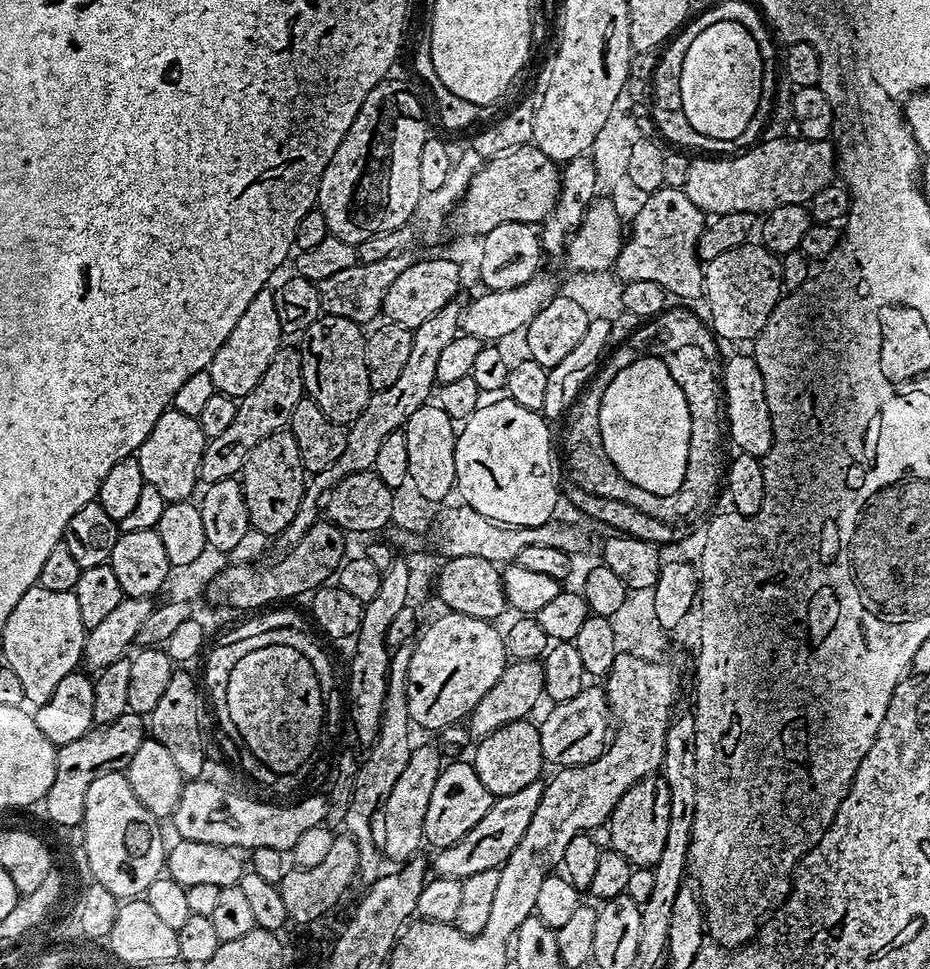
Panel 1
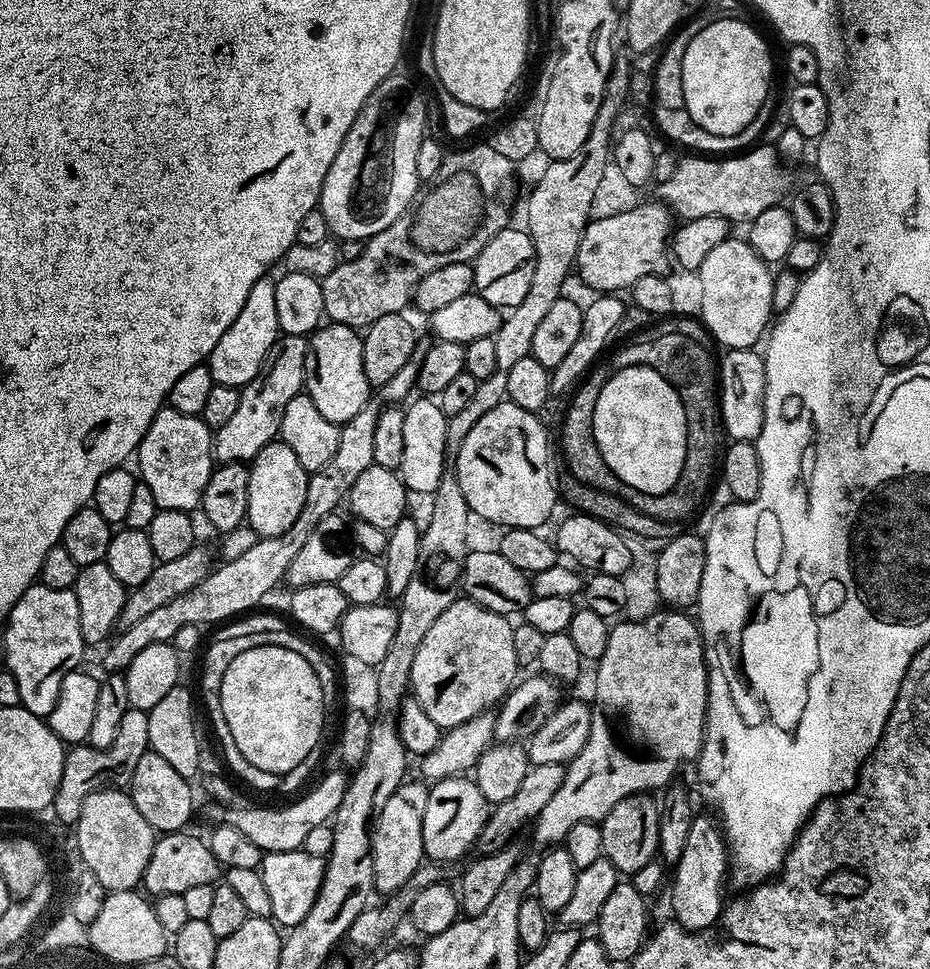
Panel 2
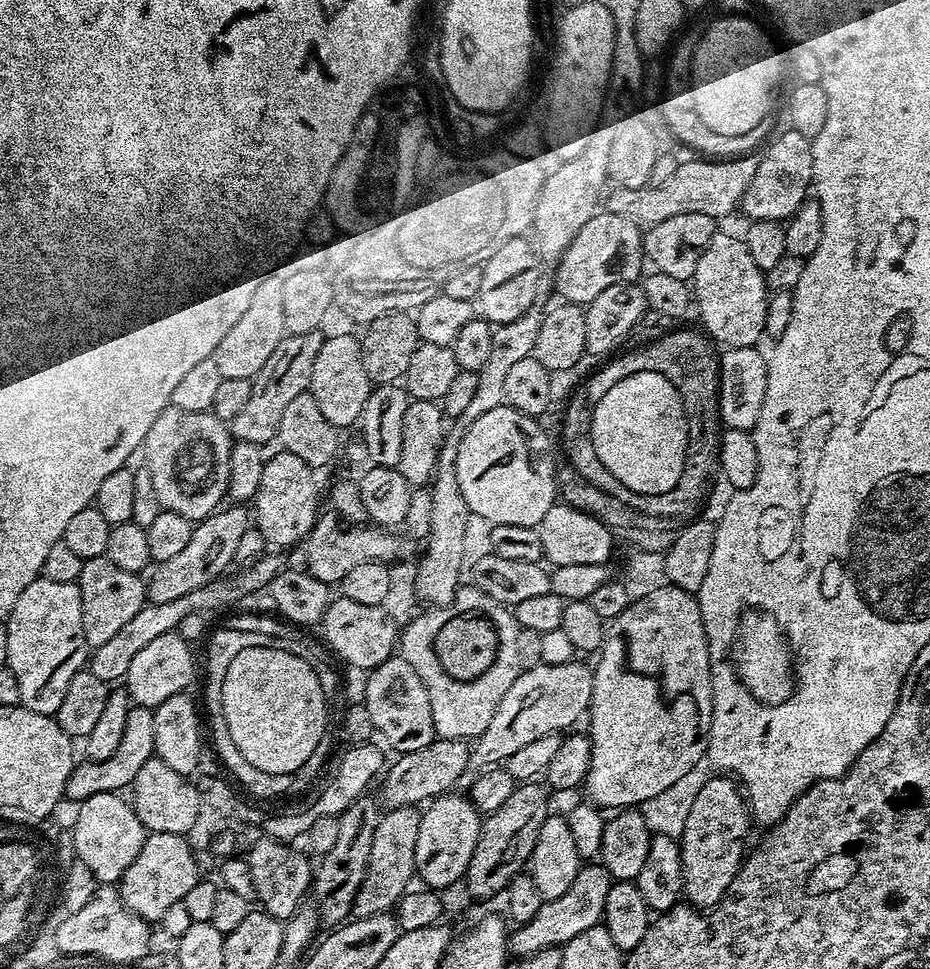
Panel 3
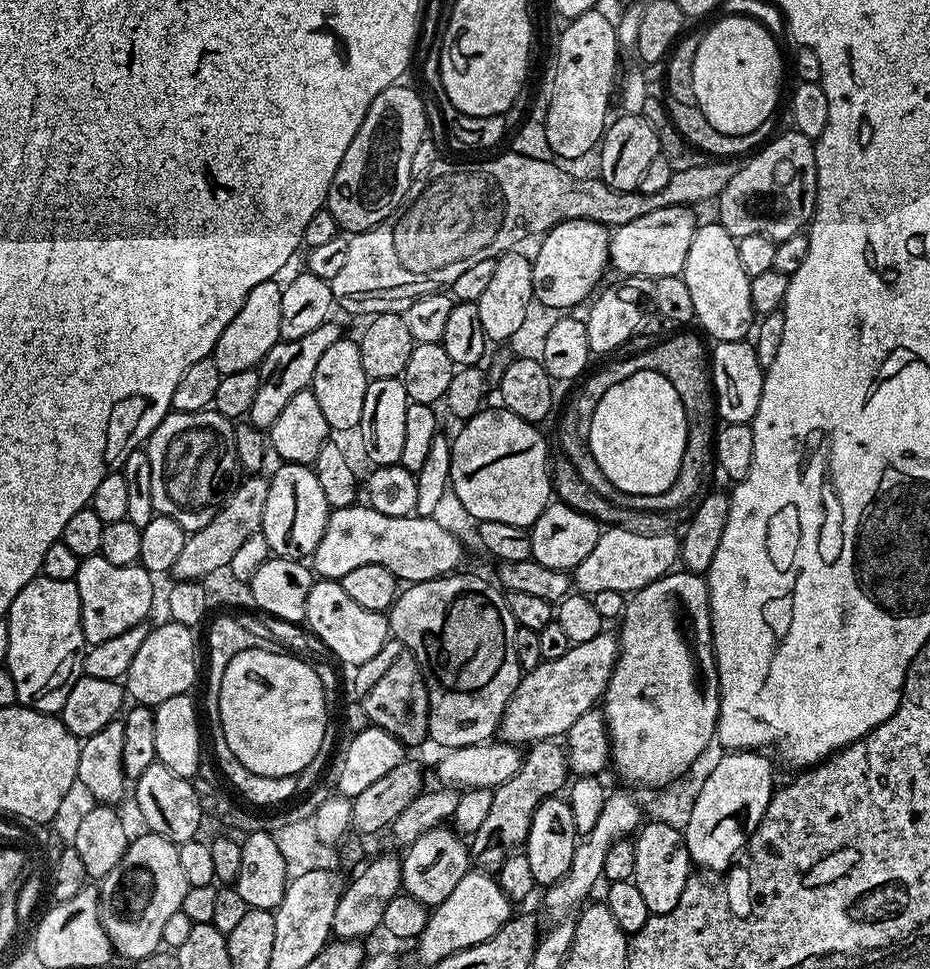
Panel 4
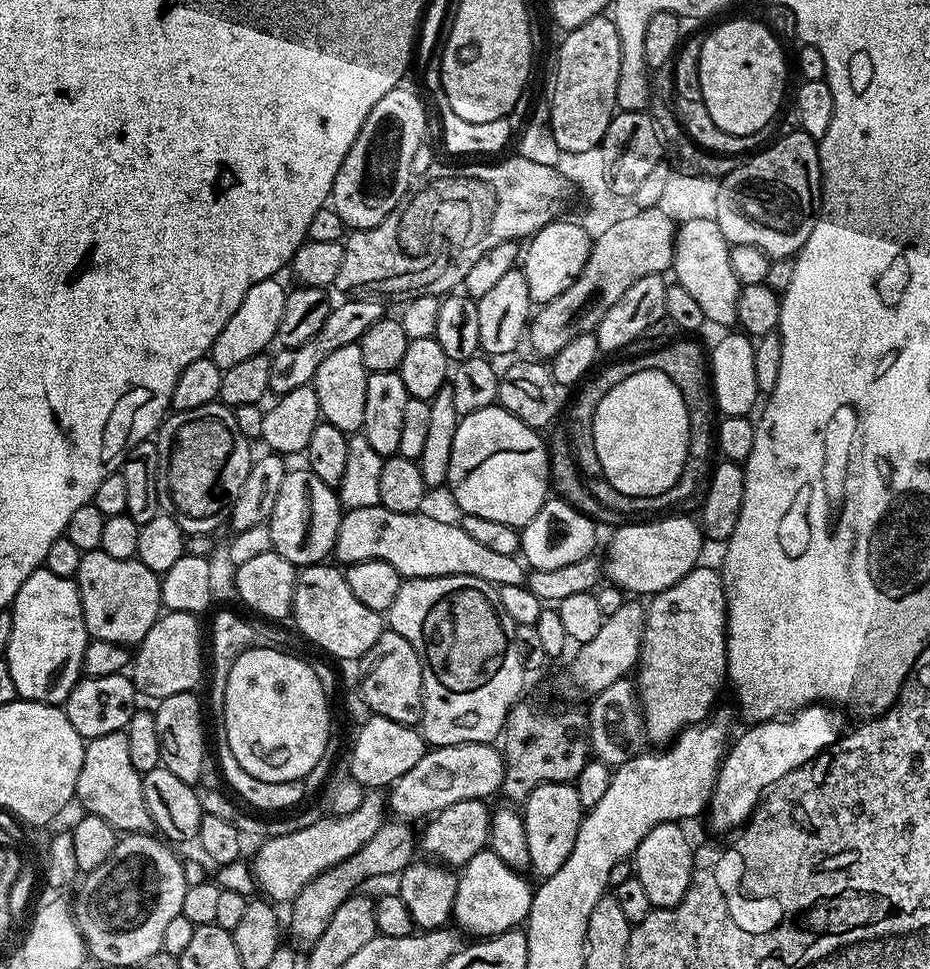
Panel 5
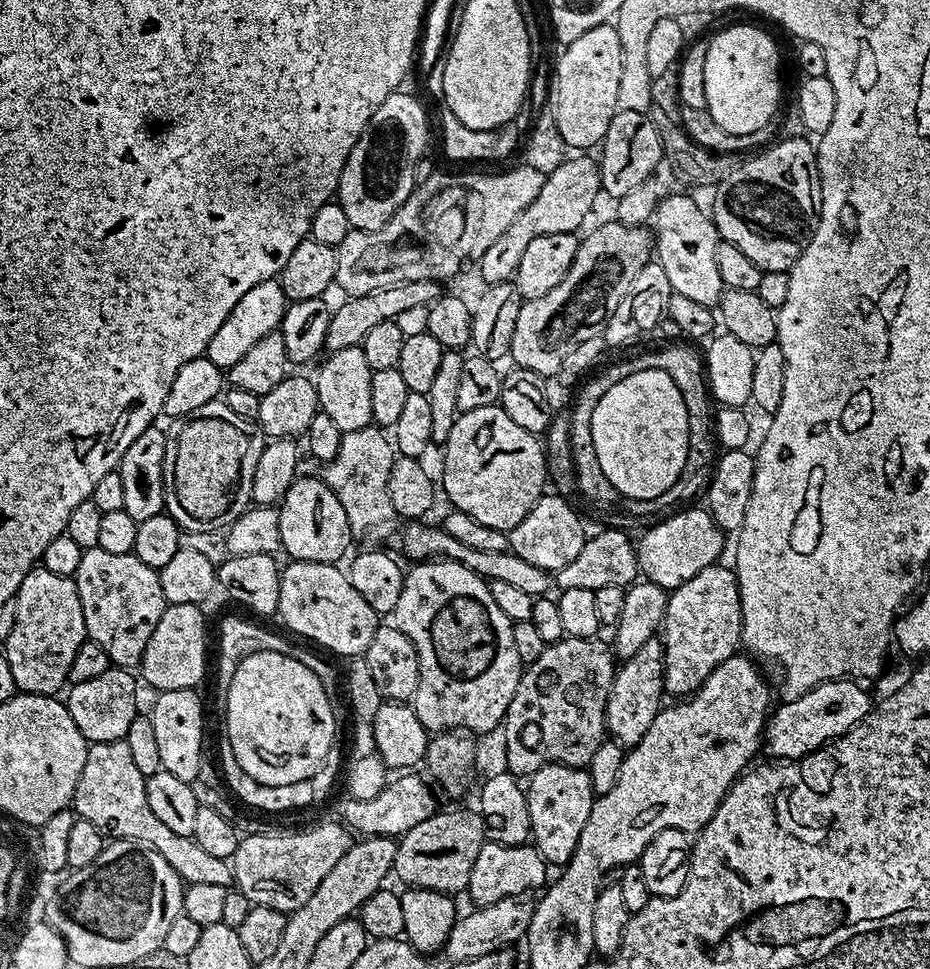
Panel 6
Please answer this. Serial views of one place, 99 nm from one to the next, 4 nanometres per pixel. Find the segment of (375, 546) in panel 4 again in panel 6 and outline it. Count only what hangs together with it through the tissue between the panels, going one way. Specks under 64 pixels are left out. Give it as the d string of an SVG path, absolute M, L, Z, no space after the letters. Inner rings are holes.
M408 522L403 526L405 528L400 532L400 548L409 556L409 561L423 562L433 558L456 560L460 564L465 564L470 570L477 572L478 575L483 576L487 581L506 582L520 588L525 594L530 594L533 598L547 596L553 591L553 573L547 572L545 568L530 566L530 562L526 562L526 558L518 558L518 554L514 554L510 550L507 552L472 550L470 546L464 546L462 542L458 542L450 534L446 534L443 527L427 528L424 522Z

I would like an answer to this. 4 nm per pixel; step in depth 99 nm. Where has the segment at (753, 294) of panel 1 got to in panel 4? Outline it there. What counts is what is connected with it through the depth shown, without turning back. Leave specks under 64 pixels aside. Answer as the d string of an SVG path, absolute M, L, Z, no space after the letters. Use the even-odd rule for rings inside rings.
M719 222L701 223L694 234L694 242L690 242L690 254L686 254L686 266L682 273L686 286L690 290L690 299L694 301L695 323L701 324L716 342L745 339L754 328L752 277L746 274L742 266L742 258L738 258L736 241L737 237L731 236Z

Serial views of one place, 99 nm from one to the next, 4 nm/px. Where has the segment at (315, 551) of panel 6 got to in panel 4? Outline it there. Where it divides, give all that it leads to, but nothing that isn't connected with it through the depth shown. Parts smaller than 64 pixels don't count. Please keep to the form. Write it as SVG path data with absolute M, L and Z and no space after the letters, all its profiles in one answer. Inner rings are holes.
M281 463L279 467L268 481L266 511L262 513L259 531L266 538L272 556L307 561L318 542L322 542L322 530L326 530L330 507L321 483L309 465Z

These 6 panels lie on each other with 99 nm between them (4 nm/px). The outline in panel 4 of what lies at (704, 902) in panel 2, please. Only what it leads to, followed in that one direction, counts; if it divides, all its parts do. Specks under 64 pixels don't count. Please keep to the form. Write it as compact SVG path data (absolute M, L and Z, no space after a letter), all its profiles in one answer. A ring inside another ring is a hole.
M732 750L722 758L713 771L710 778L703 783L697 791L692 802L688 820L682 829L686 850L690 854L693 865L697 869L705 868L708 872L727 873L733 867L732 859L743 853L748 840L754 834L754 830L762 822L762 814L766 814L766 806L772 801L774 783L772 784L772 764L767 760L765 753L760 750Z

